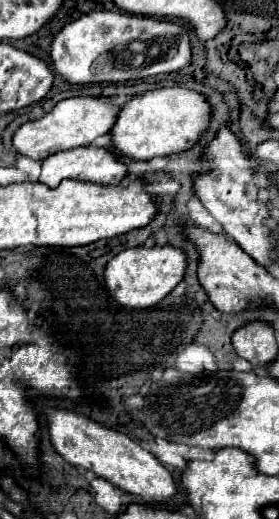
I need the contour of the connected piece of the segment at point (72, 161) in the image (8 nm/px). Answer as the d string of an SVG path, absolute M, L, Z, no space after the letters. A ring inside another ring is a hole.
M80 146L64 152L50 154L46 160L42 160L42 174L38 178L40 184L46 184L50 188L58 186L62 180L80 180L80 182L90 182L90 184L102 184L102 186L112 186L120 184L120 180L126 176L126 166L118 162L118 156L106 148L90 148L90 146Z

